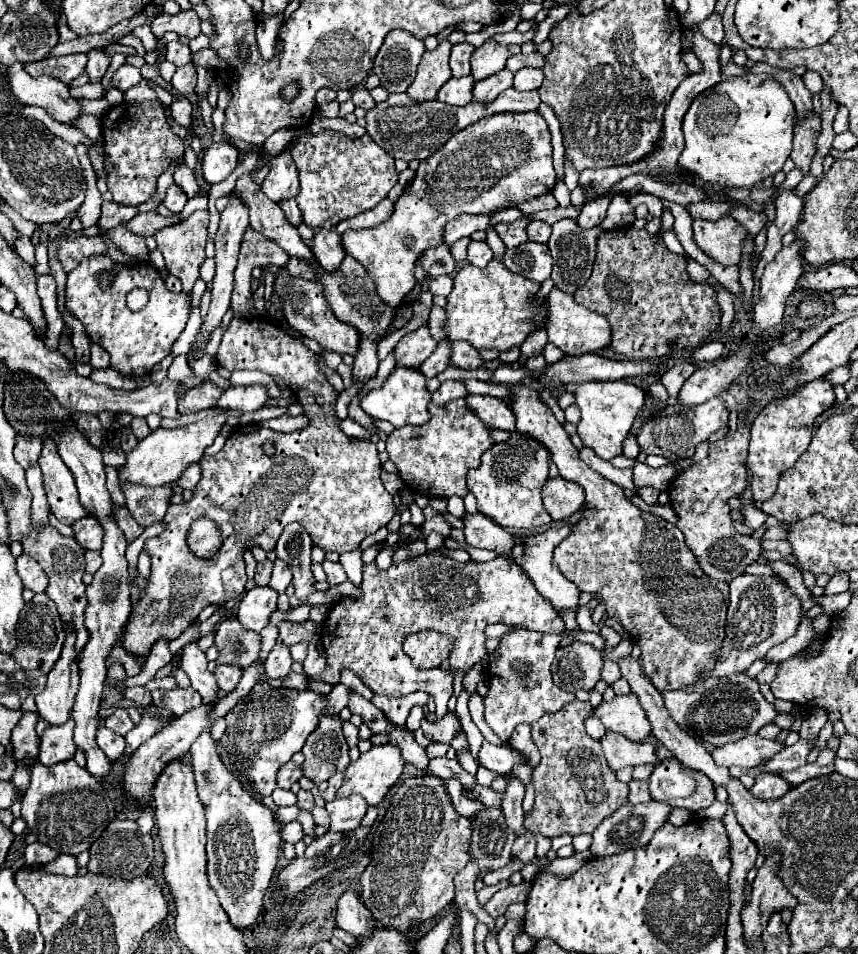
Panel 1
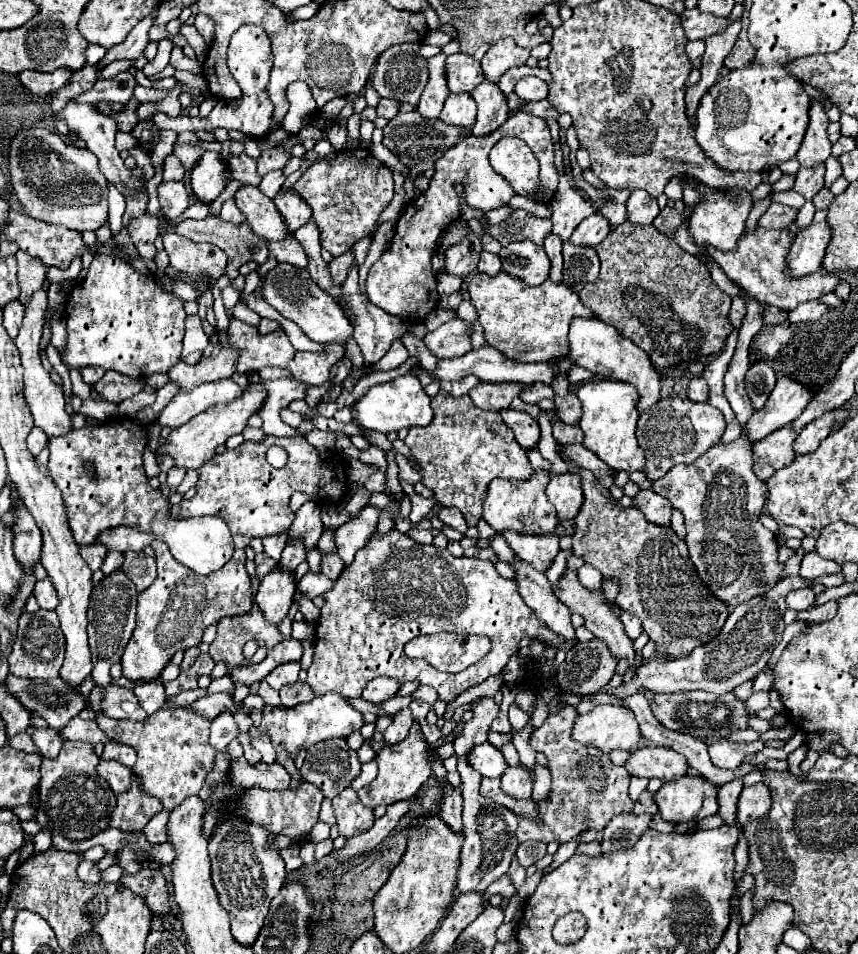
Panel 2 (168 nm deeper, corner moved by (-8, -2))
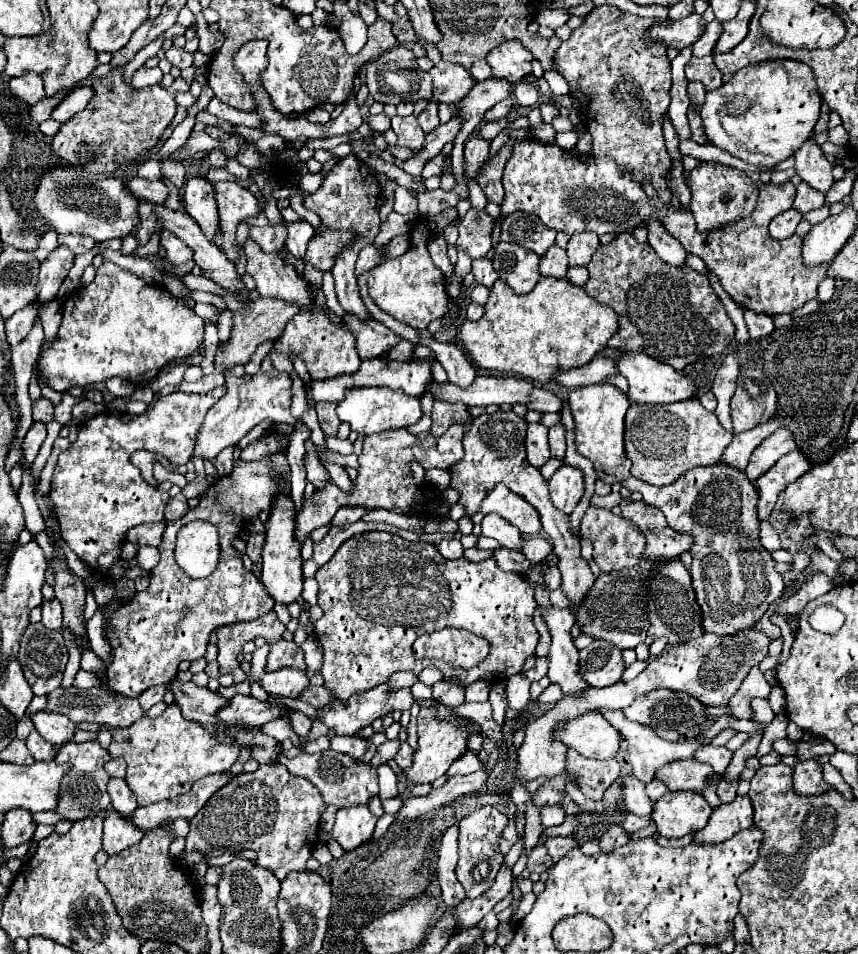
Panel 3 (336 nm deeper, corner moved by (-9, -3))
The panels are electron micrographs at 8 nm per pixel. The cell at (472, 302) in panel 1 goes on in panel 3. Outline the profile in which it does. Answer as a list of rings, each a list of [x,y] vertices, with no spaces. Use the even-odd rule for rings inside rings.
[[[540,277],[540,281],[536,283],[536,287],[534,287],[530,293],[526,293],[526,295],[518,295],[518,293],[514,293],[514,291],[510,289],[510,285],[506,285],[504,281],[498,279],[498,281],[492,285],[492,289],[490,289],[490,299],[488,299],[488,303],[486,303],[486,313],[484,313],[483,317],[478,321],[465,320],[464,323],[462,323],[462,329],[460,329],[458,339],[460,339],[460,343],[462,343],[464,351],[466,351],[466,355],[468,355],[476,365],[478,365],[478,363],[484,363],[484,369],[514,371],[514,373],[518,373],[518,375],[522,375],[522,377],[528,377],[528,379],[532,379],[532,381],[538,381],[538,383],[552,383],[552,381],[554,381],[554,375],[556,375],[558,369],[560,369],[560,371],[568,371],[568,369],[572,369],[572,367],[588,365],[590,359],[596,357],[596,355],[606,347],[608,339],[616,333],[616,327],[618,327],[618,317],[616,317],[616,313],[612,311],[612,307],[608,307],[608,305],[600,305],[596,299],[588,297],[588,293],[584,291],[584,287],[576,287],[576,285],[568,283],[566,279]]]

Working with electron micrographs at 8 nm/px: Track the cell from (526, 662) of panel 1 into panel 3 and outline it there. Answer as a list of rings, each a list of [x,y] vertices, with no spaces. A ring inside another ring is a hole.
[[[480,807],[478,811],[474,811],[472,815],[460,821],[458,825],[460,827],[460,861],[456,865],[456,875],[468,899],[478,897],[492,887],[494,877],[504,863],[504,857],[500,855],[500,849],[498,849],[498,837],[506,823],[508,823],[508,817],[494,807]]]

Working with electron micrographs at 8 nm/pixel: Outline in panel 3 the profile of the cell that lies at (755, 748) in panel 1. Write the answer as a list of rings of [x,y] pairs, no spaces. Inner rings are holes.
[[[706,745],[706,747],[700,747],[696,753],[694,753],[694,759],[698,763],[708,763],[714,767],[716,773],[724,775],[724,769],[728,767],[730,759],[732,759],[732,753],[726,749],[726,747],[712,747],[712,745]]]

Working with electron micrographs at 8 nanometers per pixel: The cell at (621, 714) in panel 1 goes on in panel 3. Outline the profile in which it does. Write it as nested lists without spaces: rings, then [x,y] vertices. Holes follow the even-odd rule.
[[[596,711],[570,719],[560,727],[560,731],[554,731],[554,737],[566,747],[578,751],[582,757],[594,759],[612,759],[622,743],[620,733]]]

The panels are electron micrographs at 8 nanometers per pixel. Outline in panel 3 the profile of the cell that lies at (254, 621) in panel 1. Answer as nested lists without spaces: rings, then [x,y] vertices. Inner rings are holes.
[[[276,495],[272,511],[266,521],[266,541],[262,547],[262,583],[268,589],[270,597],[282,605],[294,603],[302,593],[302,557],[300,543],[296,539],[296,509],[290,495]]]

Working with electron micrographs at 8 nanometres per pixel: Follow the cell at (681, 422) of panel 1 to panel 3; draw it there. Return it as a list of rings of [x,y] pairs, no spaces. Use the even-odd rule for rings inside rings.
[[[688,399],[664,407],[648,407],[632,403],[626,413],[626,455],[632,461],[632,475],[650,485],[668,485],[692,467],[708,467],[718,463],[724,449],[732,441],[732,433],[724,431],[716,415],[706,411],[698,399]]]

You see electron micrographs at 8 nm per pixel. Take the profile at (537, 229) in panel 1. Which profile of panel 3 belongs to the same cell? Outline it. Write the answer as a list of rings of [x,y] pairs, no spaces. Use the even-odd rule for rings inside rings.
[[[558,245],[550,247],[550,251],[540,259],[540,275],[564,278],[569,268],[566,251]],[[548,267],[548,269],[546,269]]]

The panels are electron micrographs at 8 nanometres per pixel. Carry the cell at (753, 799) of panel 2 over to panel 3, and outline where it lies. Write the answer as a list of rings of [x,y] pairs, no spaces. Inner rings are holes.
[[[737,795],[734,803],[720,805],[718,809],[714,809],[708,825],[694,835],[694,843],[696,845],[714,845],[714,843],[722,843],[722,841],[730,839],[732,835],[736,835],[738,831],[742,831],[754,823],[752,813],[754,813],[754,809],[752,809],[750,797]]]

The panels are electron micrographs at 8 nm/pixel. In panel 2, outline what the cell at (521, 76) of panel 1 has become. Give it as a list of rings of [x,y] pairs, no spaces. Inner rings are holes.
[[[525,76],[515,84],[515,94],[521,100],[533,102],[533,100],[543,100],[547,96],[547,84],[541,78],[535,76]]]

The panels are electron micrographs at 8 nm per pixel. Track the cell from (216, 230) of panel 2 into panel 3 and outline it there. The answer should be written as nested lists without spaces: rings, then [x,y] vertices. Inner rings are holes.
[[[284,223],[280,225],[266,225],[266,227],[252,227],[250,229],[250,237],[264,249],[264,251],[278,251],[284,247],[288,229],[284,227]]]

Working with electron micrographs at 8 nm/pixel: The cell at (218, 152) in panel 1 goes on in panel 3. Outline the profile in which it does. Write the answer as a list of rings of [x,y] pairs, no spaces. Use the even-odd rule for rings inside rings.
[[[194,177],[184,187],[184,209],[200,225],[208,241],[214,241],[218,231],[218,211],[212,191],[212,183],[202,177]]]

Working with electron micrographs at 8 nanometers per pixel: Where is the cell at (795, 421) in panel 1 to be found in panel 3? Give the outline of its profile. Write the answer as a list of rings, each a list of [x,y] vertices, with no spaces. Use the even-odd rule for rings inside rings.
[[[780,427],[778,431],[772,433],[772,437],[766,437],[756,451],[750,457],[750,463],[746,467],[746,475],[750,481],[756,481],[760,475],[764,475],[782,455],[794,451],[794,439],[792,433],[786,427]]]

